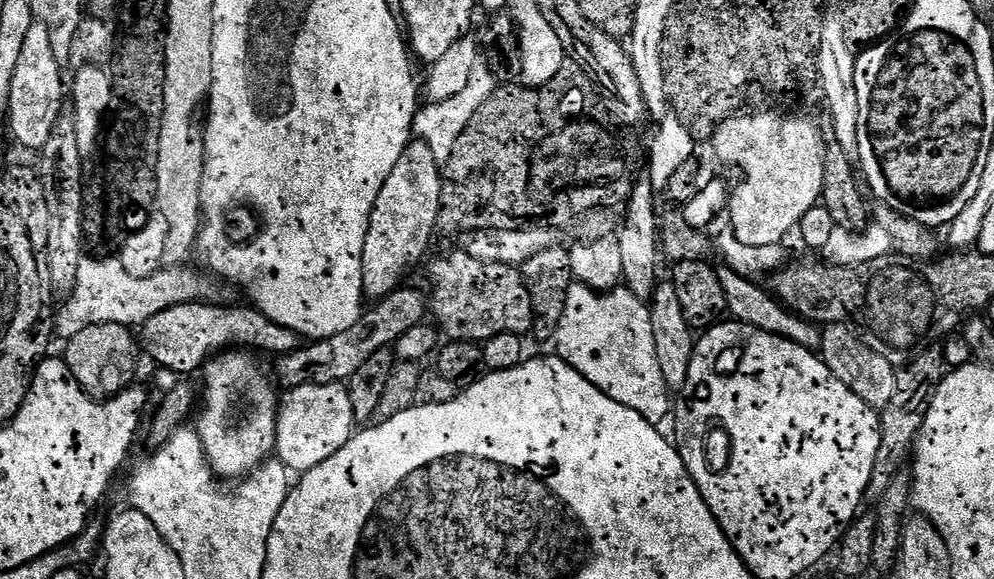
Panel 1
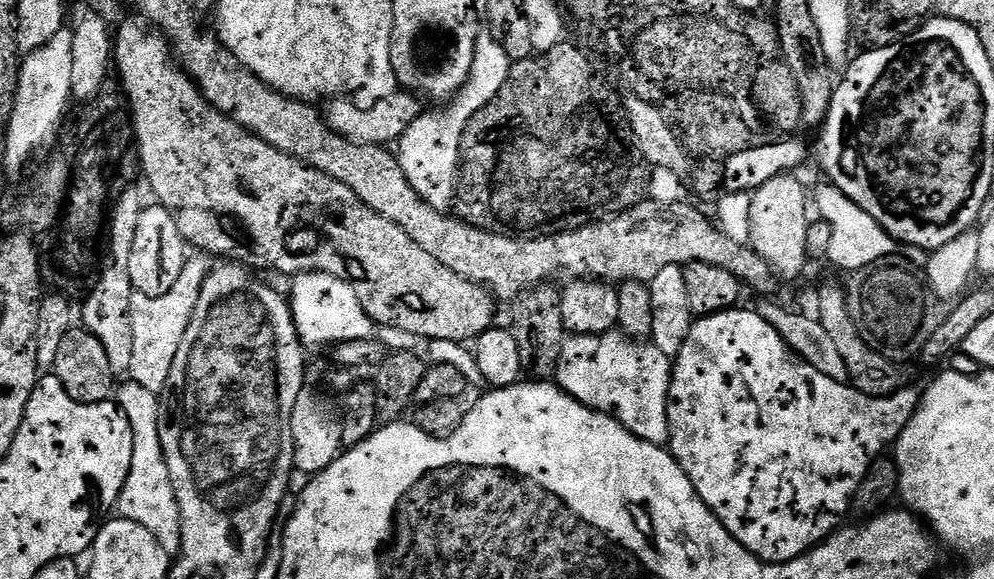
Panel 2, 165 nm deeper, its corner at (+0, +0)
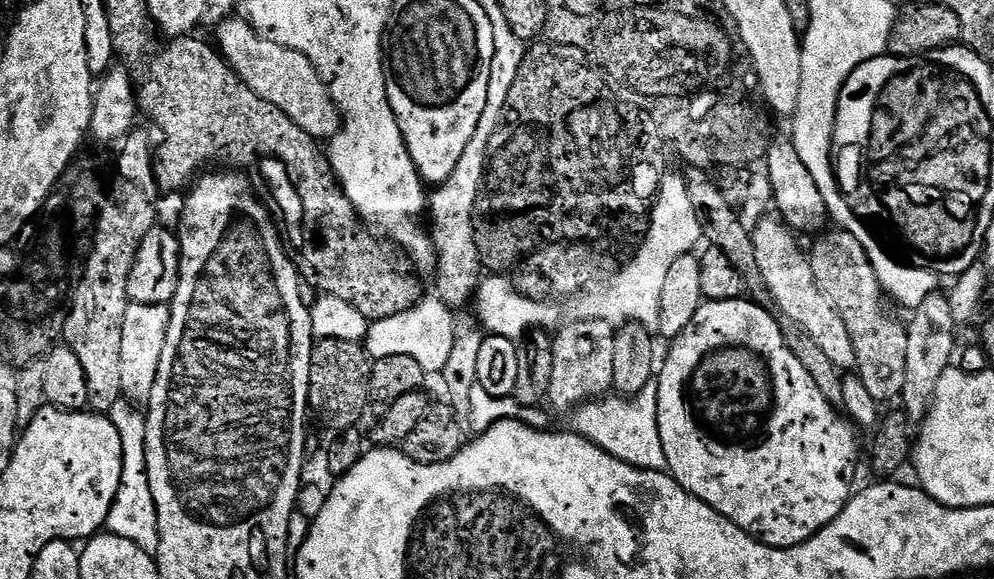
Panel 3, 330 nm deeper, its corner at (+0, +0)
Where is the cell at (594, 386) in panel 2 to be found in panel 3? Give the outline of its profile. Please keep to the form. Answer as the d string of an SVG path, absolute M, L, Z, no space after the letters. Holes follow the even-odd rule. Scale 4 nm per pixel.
M649 386L637 396L621 398L616 394L608 394L589 403L581 404L575 409L575 431L597 444L603 452L610 453L614 458L626 462L635 468L647 472L663 472L668 467L666 450L662 450L662 434L658 430L658 402L655 387Z

